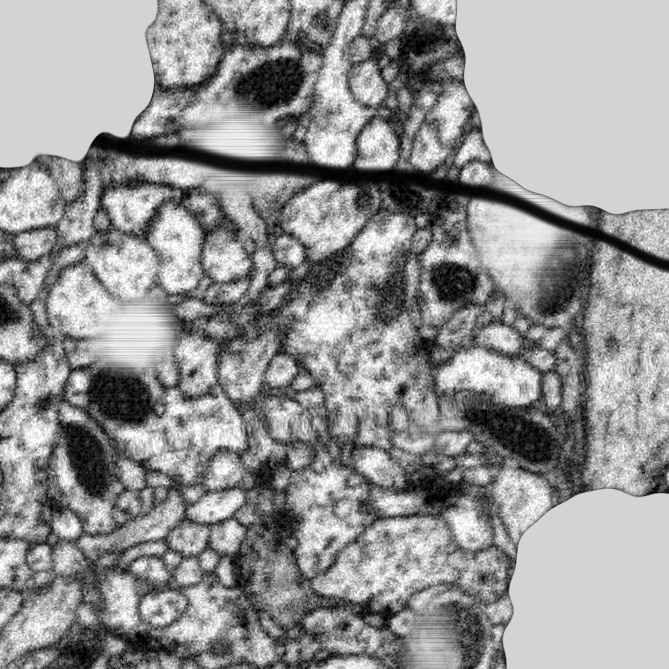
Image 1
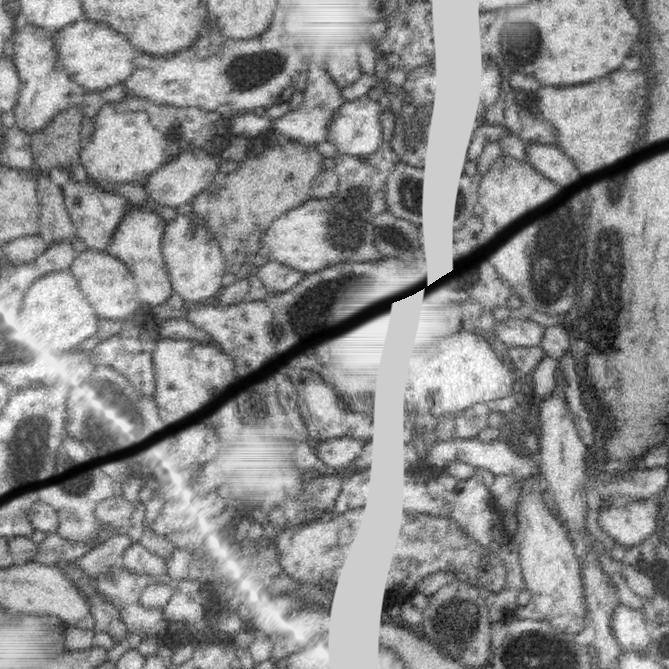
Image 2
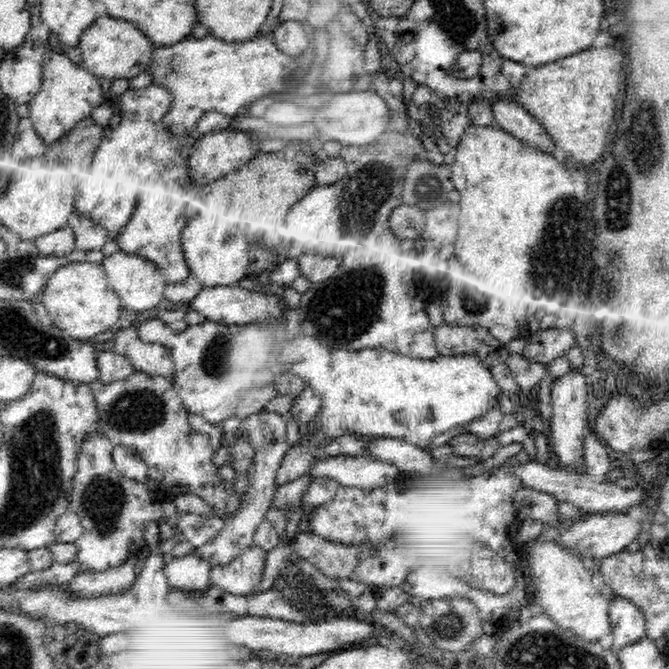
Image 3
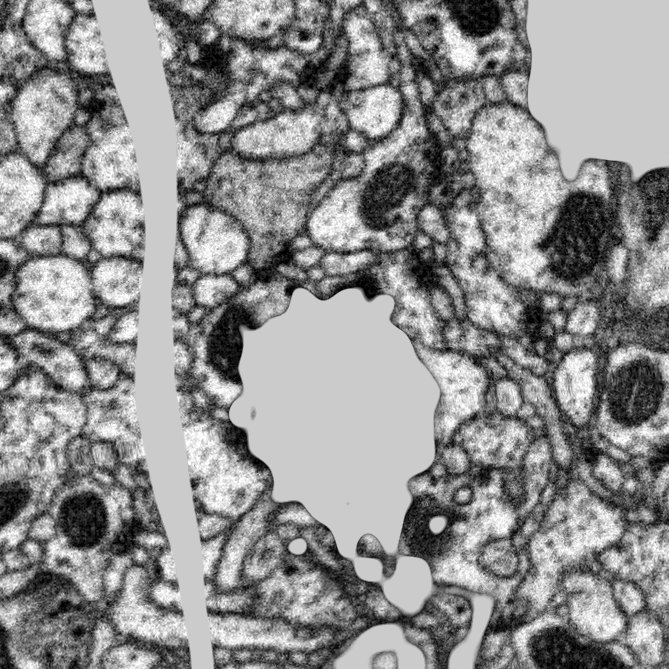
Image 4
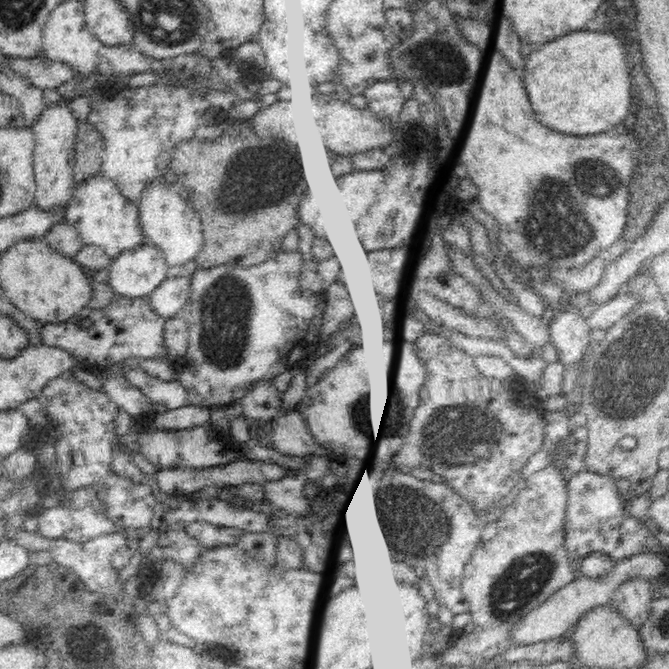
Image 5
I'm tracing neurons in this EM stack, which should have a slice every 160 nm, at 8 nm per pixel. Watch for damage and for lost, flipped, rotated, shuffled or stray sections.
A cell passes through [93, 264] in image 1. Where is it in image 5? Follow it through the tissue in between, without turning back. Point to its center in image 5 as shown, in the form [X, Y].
[136, 274]

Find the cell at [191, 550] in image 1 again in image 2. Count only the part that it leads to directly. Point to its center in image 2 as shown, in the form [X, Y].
[172, 518]

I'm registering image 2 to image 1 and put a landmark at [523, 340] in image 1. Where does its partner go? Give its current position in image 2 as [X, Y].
[516, 335]

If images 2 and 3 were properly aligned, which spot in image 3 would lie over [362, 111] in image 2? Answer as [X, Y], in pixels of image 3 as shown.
[373, 106]

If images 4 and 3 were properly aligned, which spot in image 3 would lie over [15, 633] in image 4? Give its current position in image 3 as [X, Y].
[40, 633]

